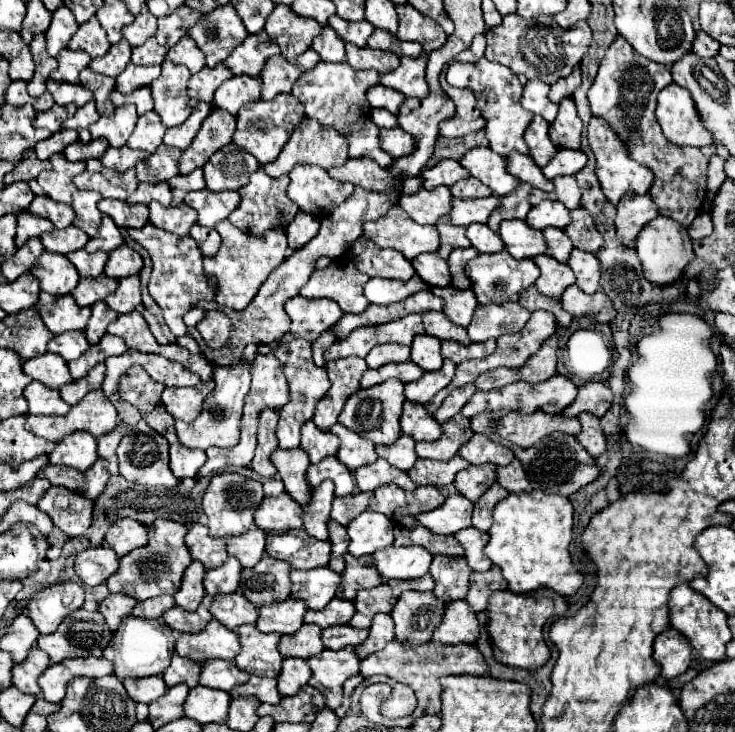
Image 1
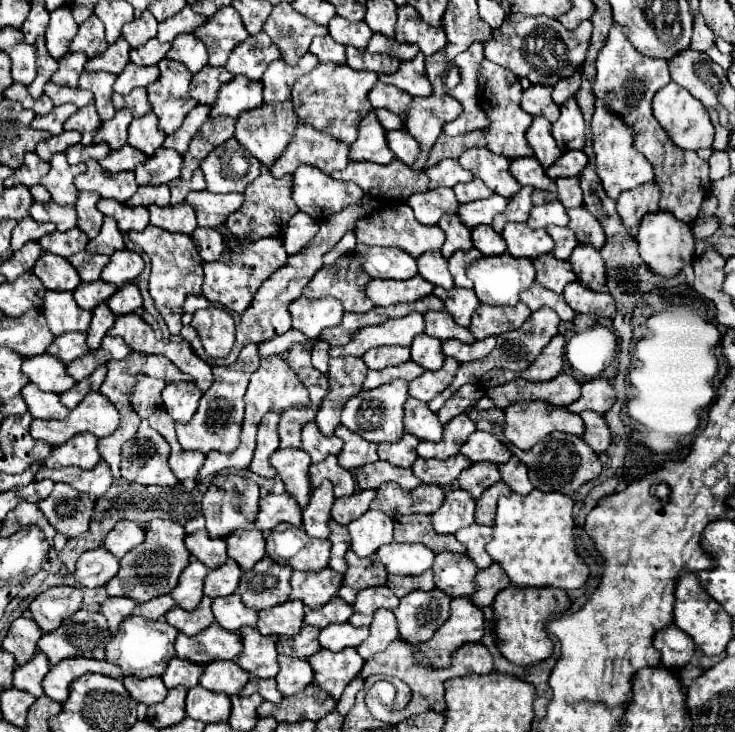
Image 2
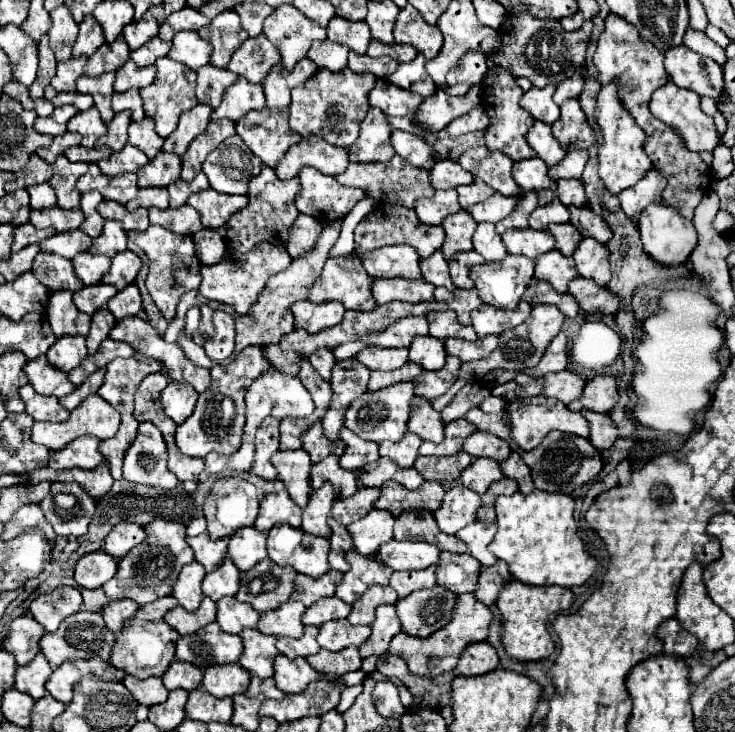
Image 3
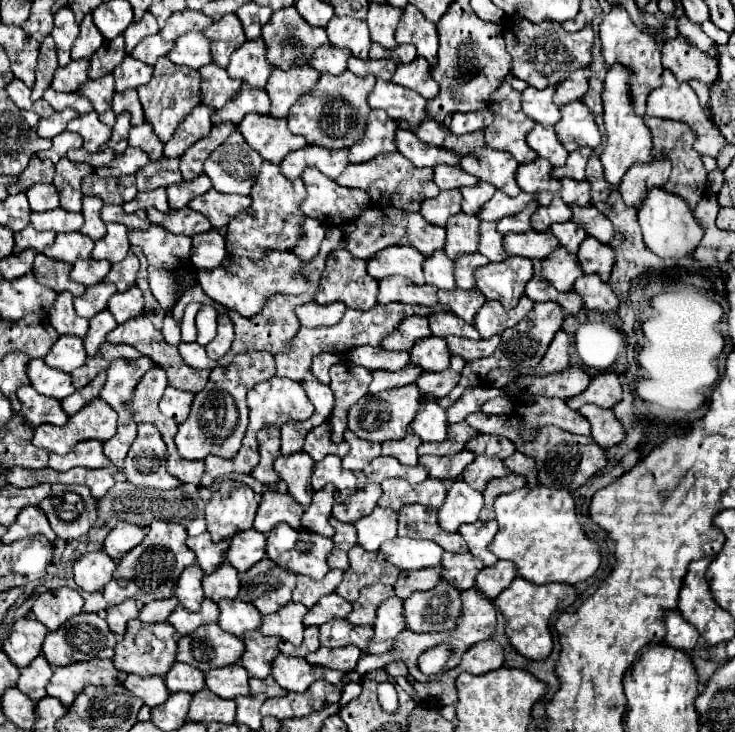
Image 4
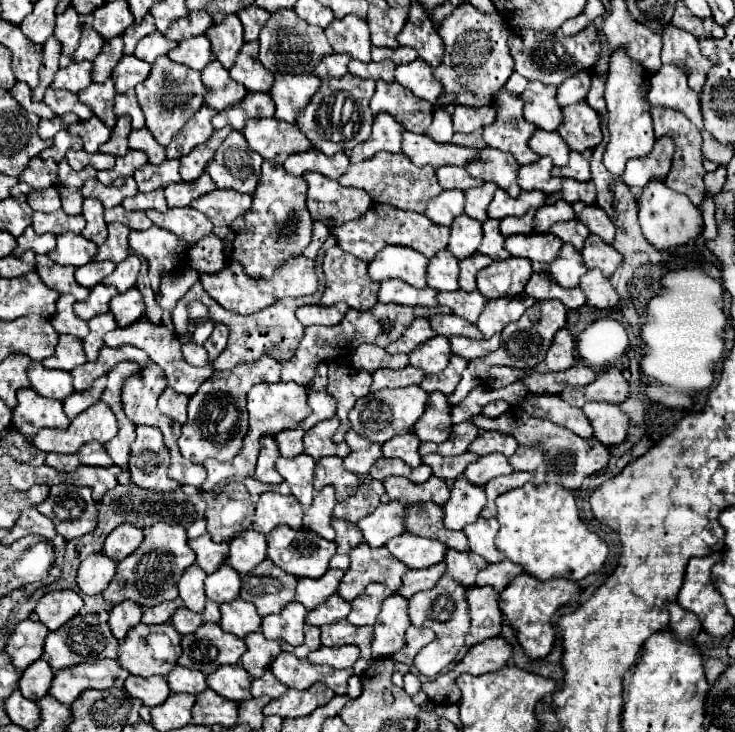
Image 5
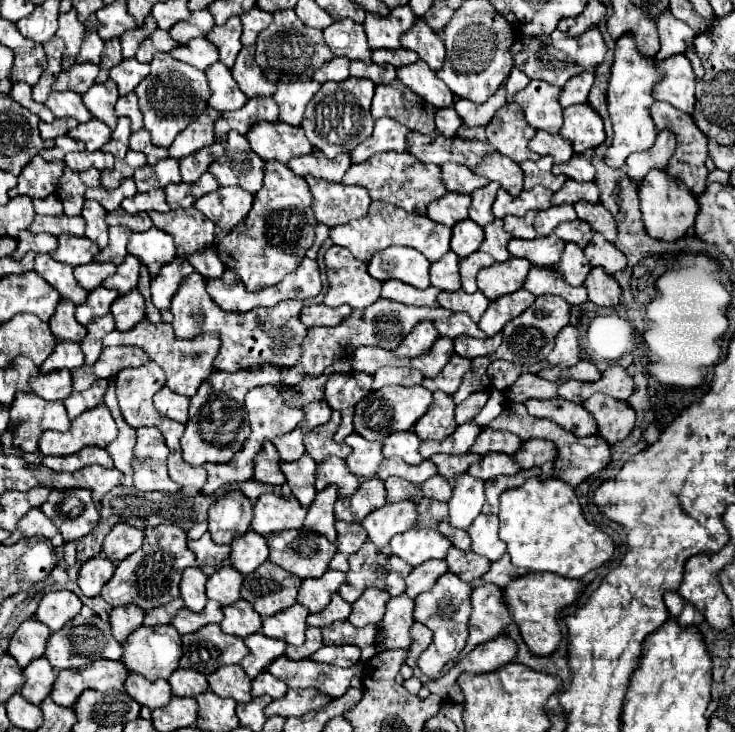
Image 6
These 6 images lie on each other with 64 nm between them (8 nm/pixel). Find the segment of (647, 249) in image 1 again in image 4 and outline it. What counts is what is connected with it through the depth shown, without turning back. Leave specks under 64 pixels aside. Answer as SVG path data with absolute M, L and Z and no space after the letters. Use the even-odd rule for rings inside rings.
M654 188L648 192L644 204L638 210L638 222L642 228L644 244L660 258L682 258L690 254L704 236L704 230L700 228L688 204L680 196L668 194L662 188Z

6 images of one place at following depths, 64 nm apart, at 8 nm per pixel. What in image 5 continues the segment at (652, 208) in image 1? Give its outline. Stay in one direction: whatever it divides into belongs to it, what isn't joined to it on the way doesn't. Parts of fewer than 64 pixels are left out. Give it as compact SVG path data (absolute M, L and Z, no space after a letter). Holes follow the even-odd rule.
M660 138L650 156L628 160L622 178L624 178L624 184L630 188L630 192L636 198L640 196L640 192L650 180L664 180L664 176L668 176L672 154L674 154L672 140Z

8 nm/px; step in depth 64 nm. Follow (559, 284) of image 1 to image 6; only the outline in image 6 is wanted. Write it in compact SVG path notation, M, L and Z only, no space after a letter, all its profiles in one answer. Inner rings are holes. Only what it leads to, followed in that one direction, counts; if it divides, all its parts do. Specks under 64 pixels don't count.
M568 242L564 246L562 258L554 266L554 270L560 272L564 282L568 282L570 286L582 286L586 276L588 276L588 272L590 272L590 264L588 264L584 252L580 248L576 248L576 244Z

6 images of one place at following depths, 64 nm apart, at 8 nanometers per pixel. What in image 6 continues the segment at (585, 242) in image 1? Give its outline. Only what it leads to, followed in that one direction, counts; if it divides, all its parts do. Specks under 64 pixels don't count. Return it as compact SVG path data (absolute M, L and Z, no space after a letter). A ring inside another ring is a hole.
M584 200L574 204L574 210L578 214L580 220L588 222L596 232L600 232L608 242L612 242L616 238L616 220L612 218L612 214L608 214L606 208L600 208L600 204L588 204Z

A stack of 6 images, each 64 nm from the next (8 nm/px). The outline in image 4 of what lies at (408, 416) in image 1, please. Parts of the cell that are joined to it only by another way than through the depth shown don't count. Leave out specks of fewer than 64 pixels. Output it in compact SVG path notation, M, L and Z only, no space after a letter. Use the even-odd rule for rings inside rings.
M428 398L420 404L410 428L422 438L422 442L440 442L446 440L446 412L436 404L434 398Z

